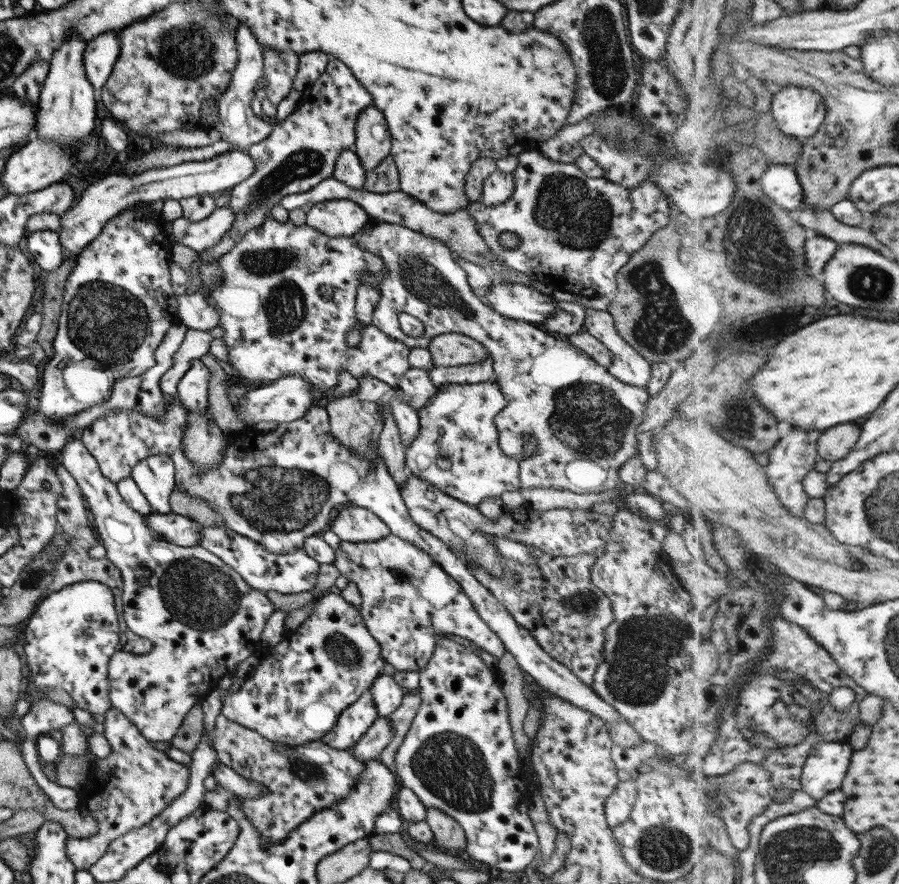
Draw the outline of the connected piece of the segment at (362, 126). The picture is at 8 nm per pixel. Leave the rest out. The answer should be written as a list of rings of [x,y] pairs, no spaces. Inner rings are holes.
[[[373,105],[357,115],[354,131],[353,151],[365,171],[373,169],[390,154],[390,136],[385,119]]]

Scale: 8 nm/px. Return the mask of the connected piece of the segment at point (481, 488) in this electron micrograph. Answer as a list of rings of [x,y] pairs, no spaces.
[[[493,380],[457,384],[441,384],[434,395],[419,410],[417,434],[404,450],[404,465],[408,472],[437,488],[447,497],[476,507],[484,498],[501,496],[501,492],[518,491],[518,460],[505,456],[498,447],[498,432],[493,424],[494,416],[506,405],[506,398]]]

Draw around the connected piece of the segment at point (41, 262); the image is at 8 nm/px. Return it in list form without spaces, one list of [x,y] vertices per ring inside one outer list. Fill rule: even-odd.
[[[37,230],[27,232],[25,235],[25,252],[31,262],[35,262],[39,269],[55,271],[64,258],[61,256],[61,244],[55,232],[50,230]]]

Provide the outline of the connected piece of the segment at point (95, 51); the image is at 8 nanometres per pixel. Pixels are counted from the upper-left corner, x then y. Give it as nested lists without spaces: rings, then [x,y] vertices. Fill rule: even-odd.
[[[110,30],[97,34],[85,45],[83,68],[96,93],[109,78],[120,51],[118,30]]]

